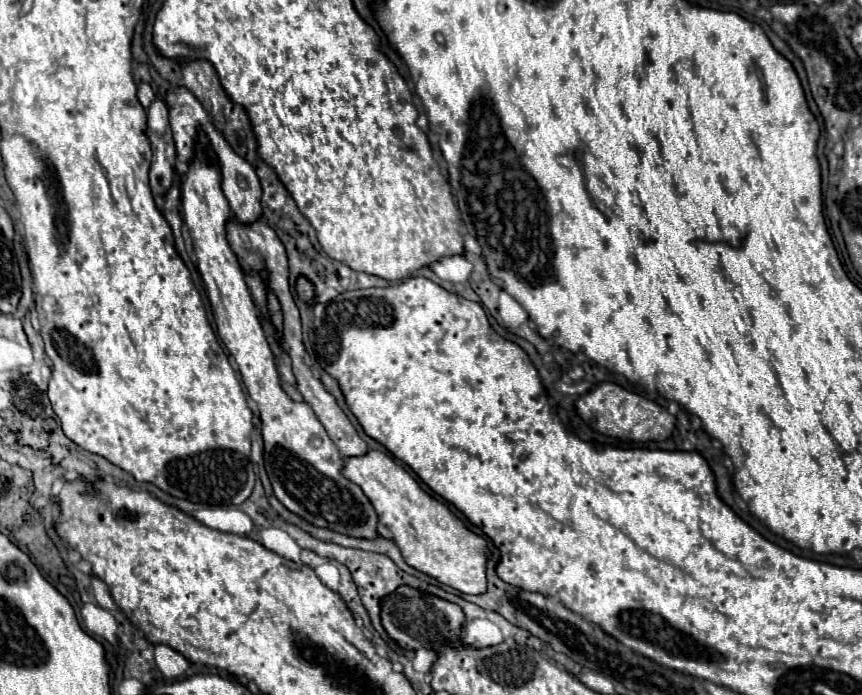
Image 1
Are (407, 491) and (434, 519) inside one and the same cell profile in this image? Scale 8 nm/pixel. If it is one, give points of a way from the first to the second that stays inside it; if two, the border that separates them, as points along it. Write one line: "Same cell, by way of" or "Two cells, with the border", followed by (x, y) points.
Same cell, by way of (426, 501)

